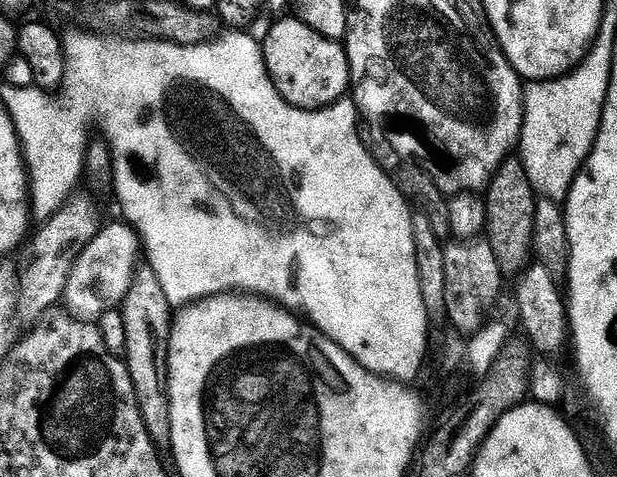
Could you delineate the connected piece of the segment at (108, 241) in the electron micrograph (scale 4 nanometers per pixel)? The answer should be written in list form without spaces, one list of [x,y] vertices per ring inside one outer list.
[[[121,220],[110,226],[102,225],[73,265],[63,291],[64,305],[86,320],[99,320],[103,312],[118,309],[139,269],[137,253],[140,255],[142,250],[143,243],[132,226]]]

